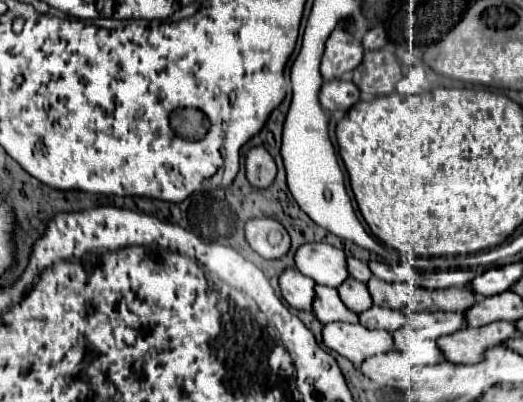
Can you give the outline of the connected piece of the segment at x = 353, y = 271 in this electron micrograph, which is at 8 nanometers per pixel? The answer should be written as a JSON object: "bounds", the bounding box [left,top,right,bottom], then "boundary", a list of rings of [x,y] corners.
{"bounds":[346,257,372,283],"boundary":[[[348,257],[348,263],[346,263],[346,267],[348,267],[348,273],[350,273],[350,275],[352,275],[356,281],[362,281],[362,283],[366,283],[366,279],[370,279],[370,277],[372,277],[372,273],[370,273],[368,265],[366,265],[366,263],[362,263],[360,259]]]}

